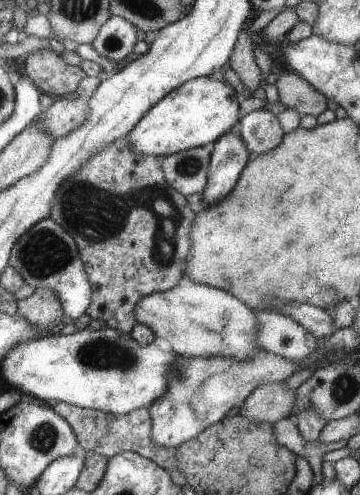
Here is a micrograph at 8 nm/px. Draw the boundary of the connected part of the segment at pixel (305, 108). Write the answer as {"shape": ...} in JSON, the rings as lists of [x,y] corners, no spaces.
{"shape":[[[292,72],[278,77],[275,84],[281,94],[281,102],[286,108],[293,108],[299,111],[302,116],[320,116],[327,111],[329,99],[317,91],[312,83],[309,83],[305,76]]]}

